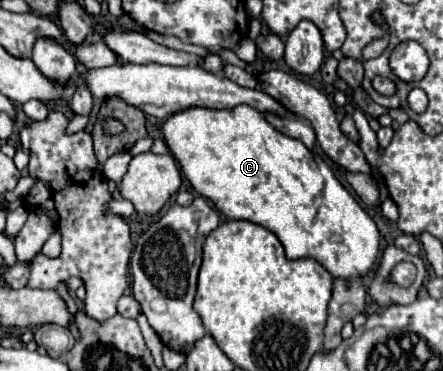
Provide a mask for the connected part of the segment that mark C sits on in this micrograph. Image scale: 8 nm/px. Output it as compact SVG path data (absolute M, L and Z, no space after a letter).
M238 105L232 109L192 107L168 117L162 125L162 133L190 185L210 199L228 219L244 219L266 227L276 233L288 259L314 259L334 279L344 279L348 283L354 277L370 273L380 249L380 233L372 217L344 189L318 153L310 151L302 141L276 131L260 111L250 105Z

